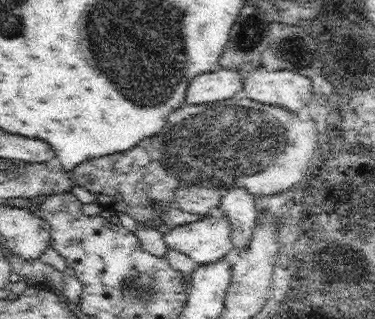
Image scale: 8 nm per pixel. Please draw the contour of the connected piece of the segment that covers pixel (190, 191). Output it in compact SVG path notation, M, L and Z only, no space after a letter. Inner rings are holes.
M190 185L174 190L173 206L184 212L200 214L203 217L209 215L211 208L220 206L223 197L221 189L204 187L202 185Z

